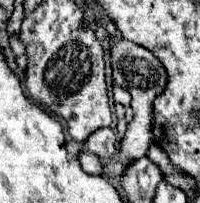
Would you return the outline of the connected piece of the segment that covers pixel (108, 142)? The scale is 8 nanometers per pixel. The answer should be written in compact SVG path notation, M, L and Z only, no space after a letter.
M104 127L104 129L94 131L92 137L86 139L86 143L82 145L82 151L94 153L100 159L108 159L116 151L116 145L114 143L116 143L116 133L110 127Z

